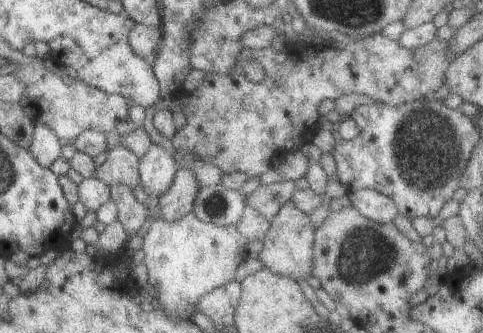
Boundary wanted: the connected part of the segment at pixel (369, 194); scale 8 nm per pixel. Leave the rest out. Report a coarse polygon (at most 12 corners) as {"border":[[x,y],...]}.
{"border":[[369,188],[350,190],[350,205],[380,224],[399,214],[390,197]]}

